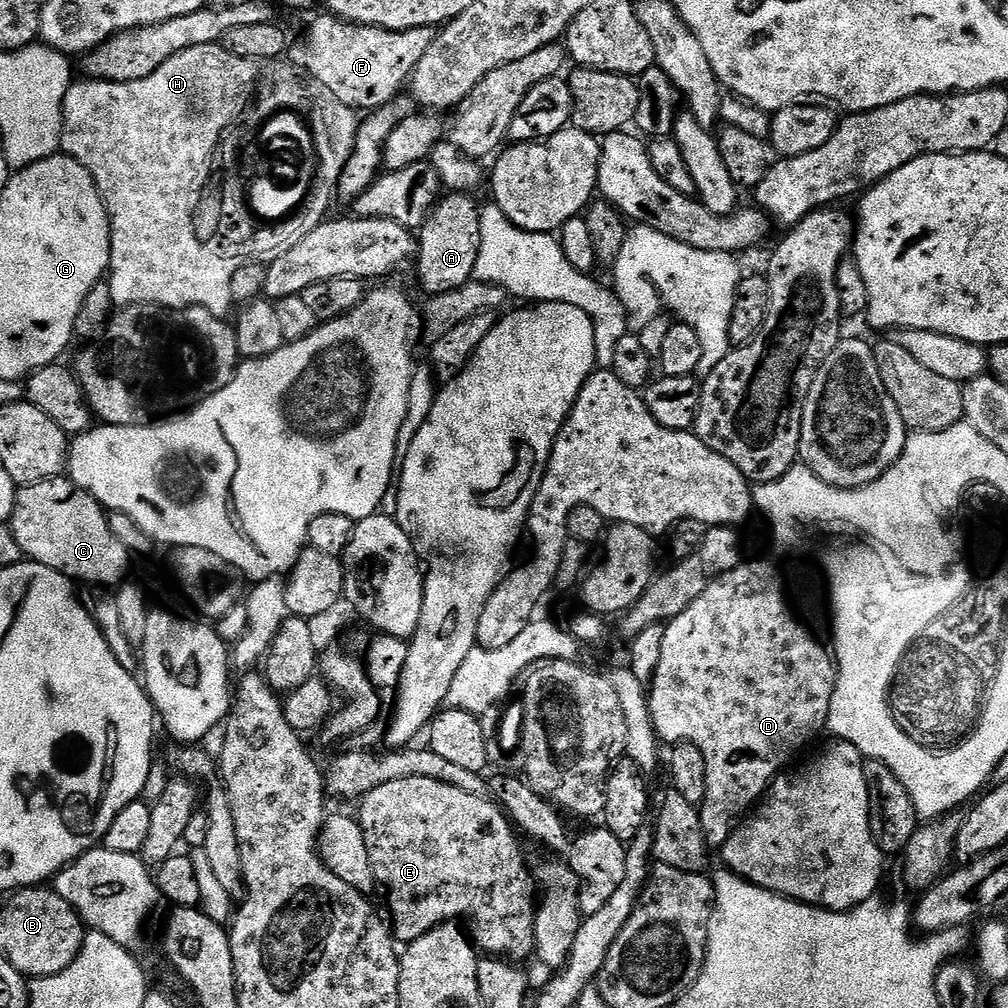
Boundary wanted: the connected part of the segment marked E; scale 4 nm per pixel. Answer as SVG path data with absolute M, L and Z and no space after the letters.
M398 778L398 782L386 782L386 786L378 786L378 790L370 790L370 794L366 794L359 801L358 819L366 838L367 849L370 850L370 862L374 866L377 885L389 892L388 908L392 911L390 920L394 925L394 935L401 945L407 946L414 943L440 924L463 921L462 918L465 916L466 919L472 920L473 926L476 927L474 940L481 953L491 954L496 958L511 958L516 962L524 962L528 955L531 957L535 953L535 922L538 909L536 892L538 892L538 885L530 868L528 870L527 866L524 865L524 848L520 845L519 838L516 837L518 832L508 813L500 807L499 803L493 802L491 799L488 801L488 799L487 795L466 794L466 790L458 790L458 786L453 784L434 782L434 778Z

